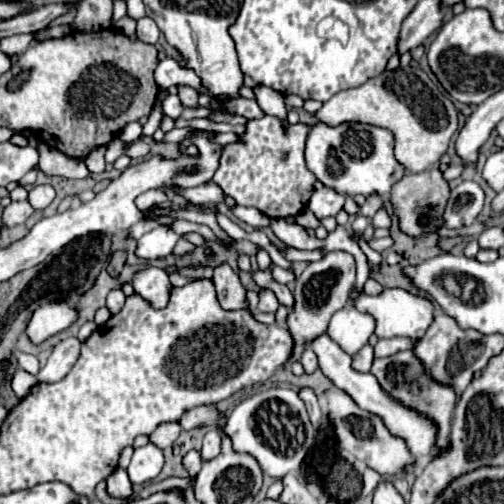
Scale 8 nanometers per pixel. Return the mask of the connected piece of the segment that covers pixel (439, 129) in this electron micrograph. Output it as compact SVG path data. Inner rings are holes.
M398 68L370 78L366 84L334 94L316 112L322 124L338 126L344 122L364 122L386 128L396 138L396 160L408 172L424 172L438 164L446 154L452 134L458 130L458 110L450 98L420 68Z

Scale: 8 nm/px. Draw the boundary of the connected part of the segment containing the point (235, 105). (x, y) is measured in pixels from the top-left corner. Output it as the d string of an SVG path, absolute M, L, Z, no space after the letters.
M218 98L216 102L222 104L222 106L226 106L226 110L230 110L232 114L244 116L244 118L248 118L248 120L252 120L252 118L262 118L262 116L264 116L264 112L260 110L260 106L258 106L254 100L246 100L246 98L230 98L230 100Z

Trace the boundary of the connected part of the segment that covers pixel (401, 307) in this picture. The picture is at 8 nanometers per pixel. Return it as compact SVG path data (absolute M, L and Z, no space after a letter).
M400 288L384 290L380 296L360 294L356 298L350 298L348 306L354 306L356 310L374 316L374 320L376 320L376 336L378 338L406 336L406 338L412 338L412 340L420 340L424 336L426 328L434 320L434 306L432 306L432 302L428 298L424 298L420 294L412 294L412 292L406 292L406 290L400 290Z

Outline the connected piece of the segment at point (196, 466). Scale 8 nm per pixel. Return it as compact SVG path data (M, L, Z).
M190 450L190 452L186 452L184 458L182 458L182 466L184 466L186 472L188 472L190 484L194 484L194 476L200 472L200 466L202 466L200 452L198 452L198 450Z

